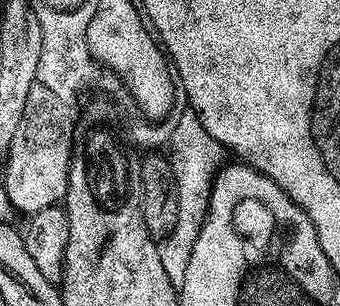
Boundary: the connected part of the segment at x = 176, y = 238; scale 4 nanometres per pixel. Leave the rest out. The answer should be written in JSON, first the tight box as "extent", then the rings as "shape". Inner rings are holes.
{"extent":[158,107,224,290],"shape":[[[187,107],[180,115],[180,120],[176,122],[176,127],[168,142],[178,222],[174,225],[174,232],[161,238],[158,245],[160,263],[164,263],[164,271],[168,274],[172,287],[176,290],[181,290],[184,283],[188,247],[194,244],[206,204],[210,201],[210,186],[214,184],[214,175],[224,164],[222,153],[224,154],[224,146],[216,139],[212,139],[212,135],[208,135],[208,131],[204,129],[204,123],[200,123],[197,113]]]}

